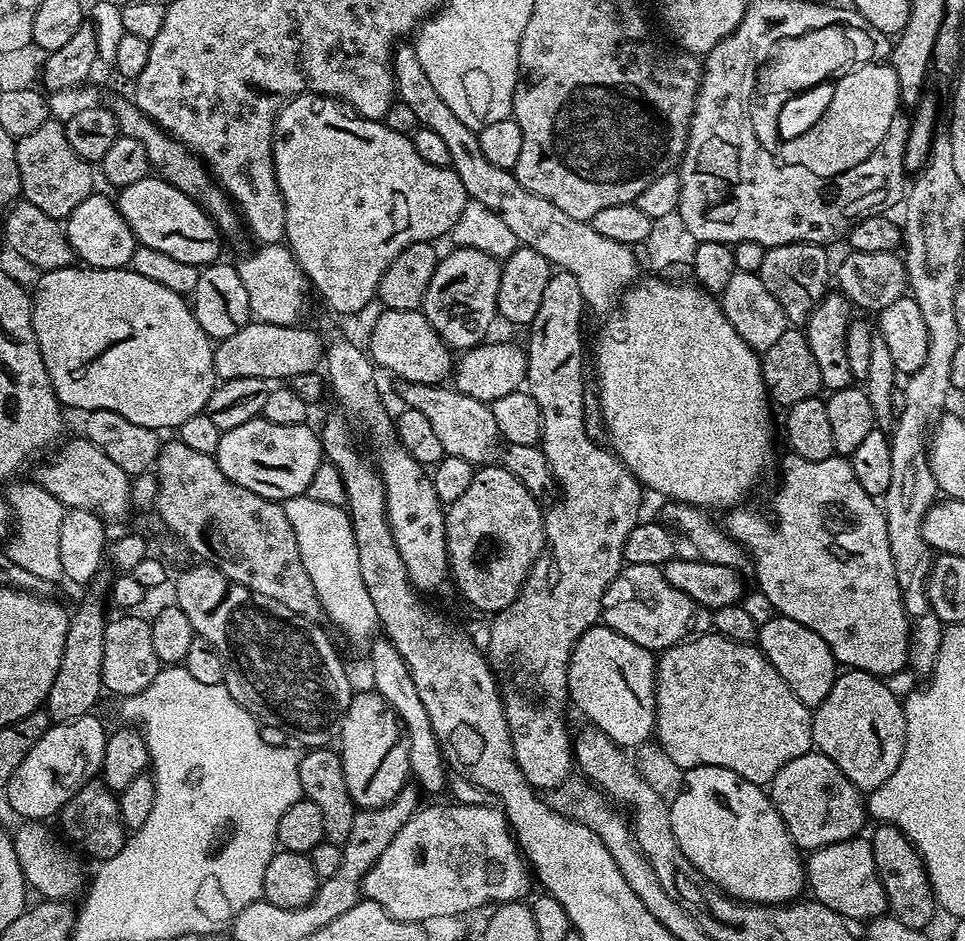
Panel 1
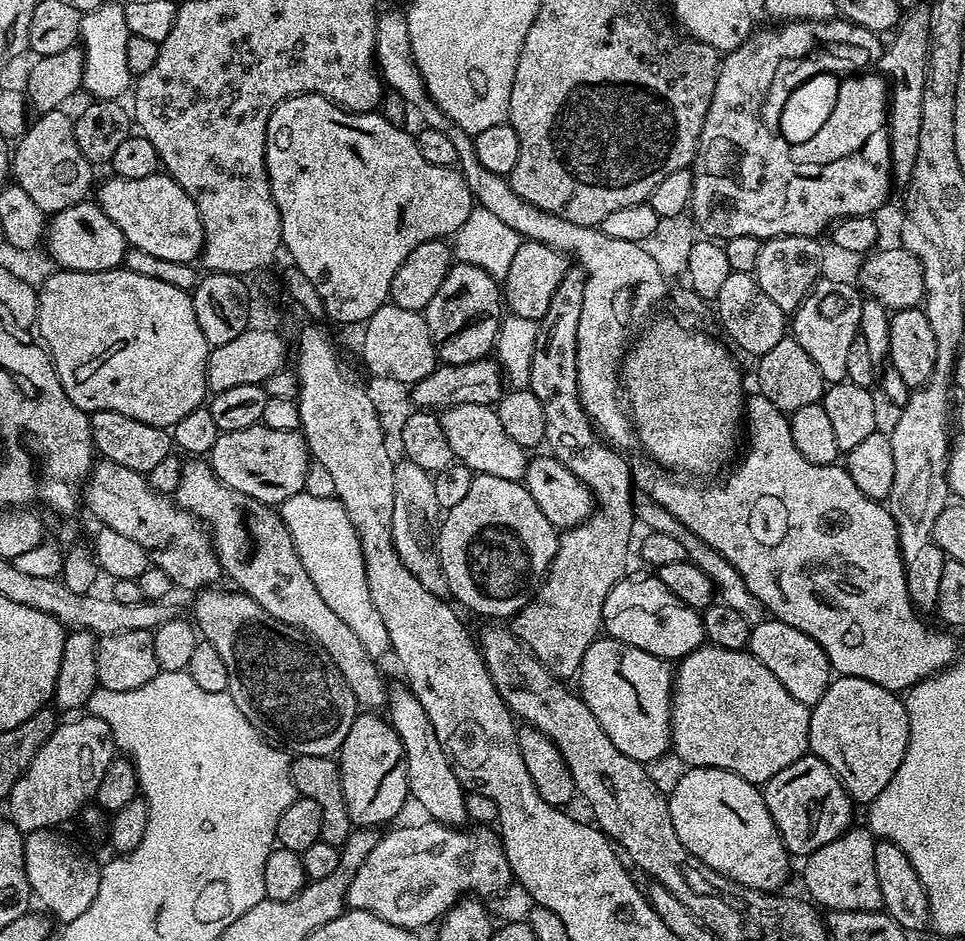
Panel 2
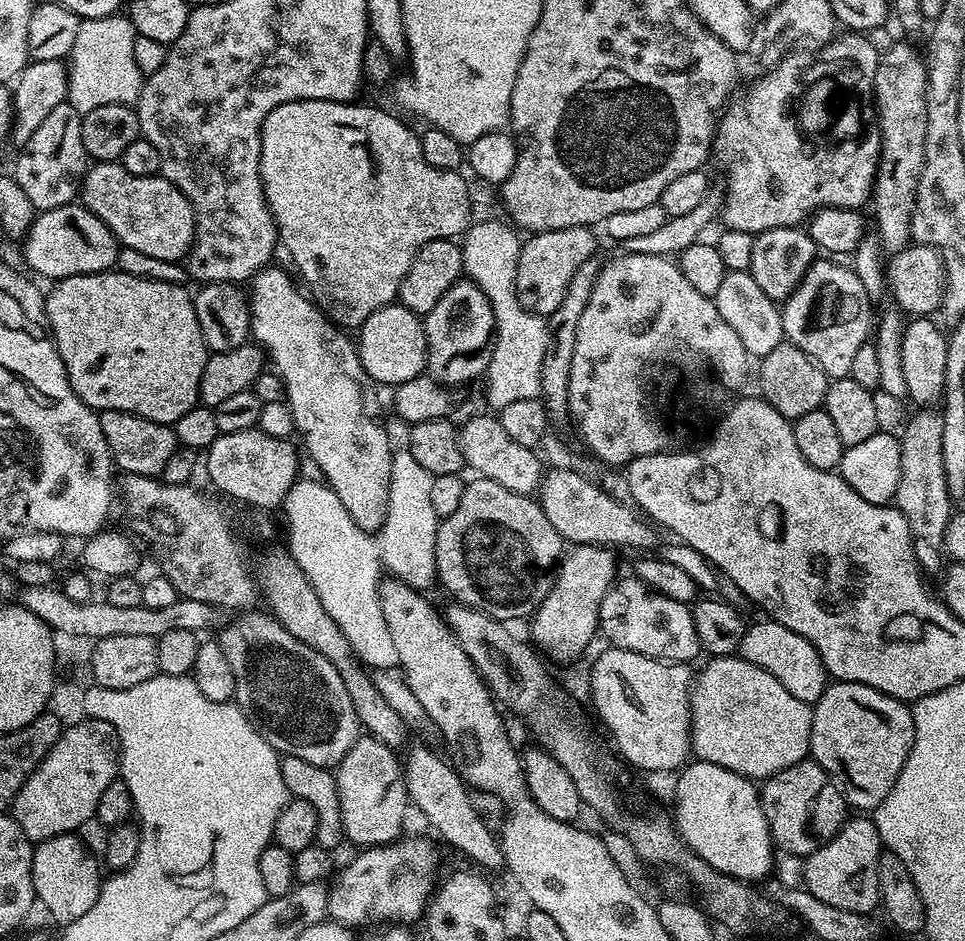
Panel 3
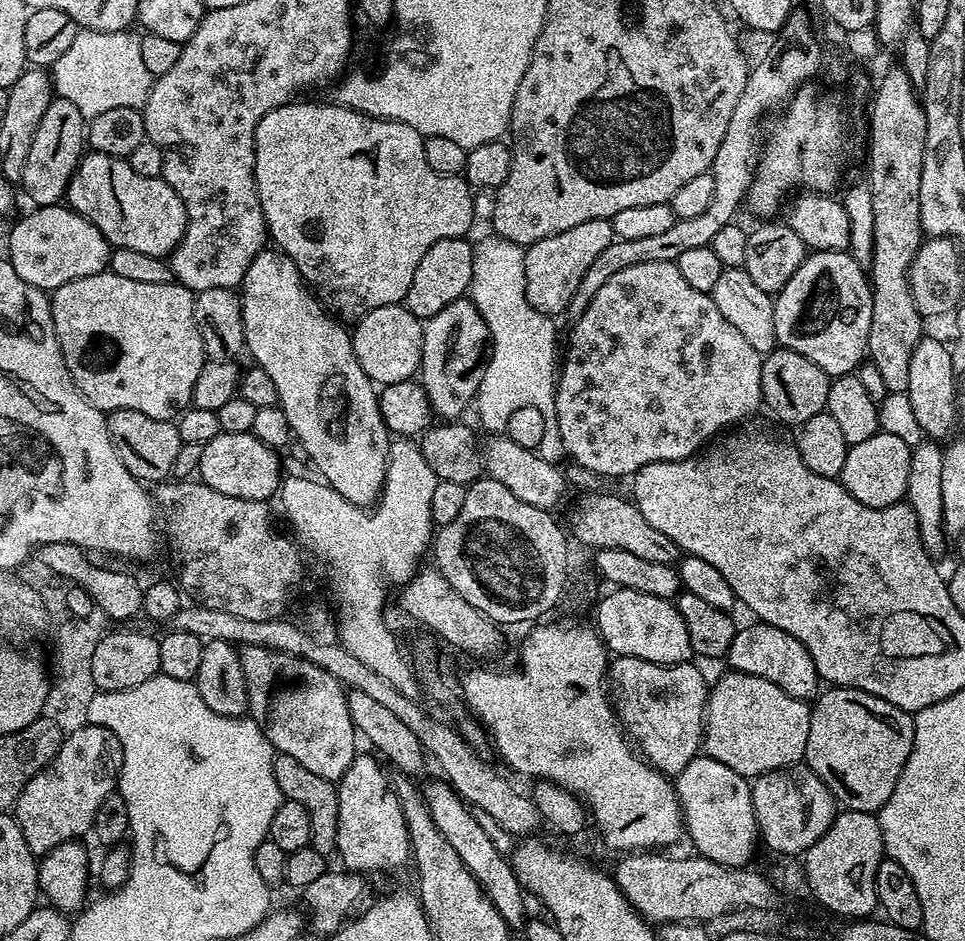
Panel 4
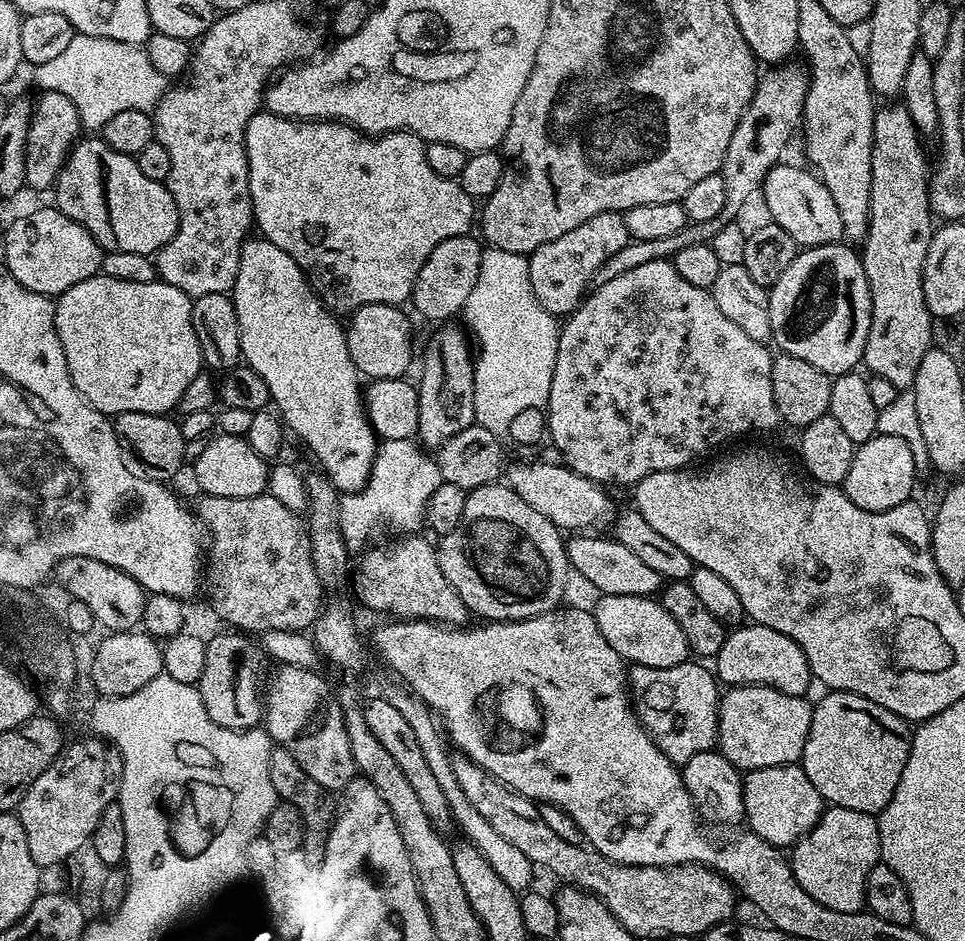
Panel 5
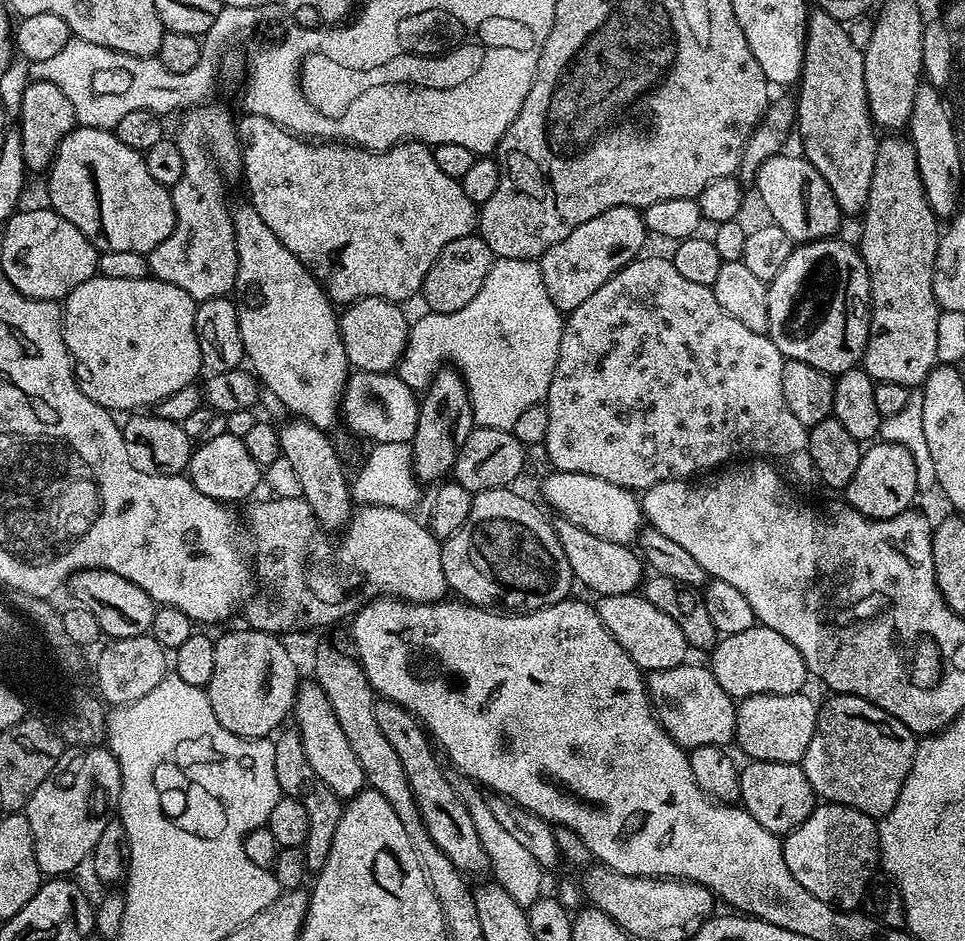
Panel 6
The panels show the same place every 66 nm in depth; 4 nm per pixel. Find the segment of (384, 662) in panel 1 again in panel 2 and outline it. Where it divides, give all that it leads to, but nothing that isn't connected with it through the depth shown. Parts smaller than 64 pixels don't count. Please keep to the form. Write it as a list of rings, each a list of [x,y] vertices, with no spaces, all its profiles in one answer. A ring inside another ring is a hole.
[[[400,684],[393,688],[391,685],[387,689],[386,716],[404,747],[406,778],[411,799],[417,800],[428,815],[425,817],[431,818],[435,823],[463,825],[468,816],[468,804],[464,801],[466,790],[458,782],[452,764],[446,758],[446,750],[442,750],[442,742],[438,742],[438,734],[434,734],[434,726],[426,710],[422,710],[422,702],[418,702],[411,688]]]

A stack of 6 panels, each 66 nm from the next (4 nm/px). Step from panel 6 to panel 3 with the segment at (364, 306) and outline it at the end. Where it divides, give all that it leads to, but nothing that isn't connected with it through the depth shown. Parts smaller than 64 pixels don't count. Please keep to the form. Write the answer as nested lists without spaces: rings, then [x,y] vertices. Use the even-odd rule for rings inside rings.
[[[393,302],[384,308],[374,310],[370,318],[358,329],[358,351],[366,374],[377,385],[395,386],[410,382],[410,378],[421,375],[428,363],[428,343],[424,333],[424,322],[399,302]]]

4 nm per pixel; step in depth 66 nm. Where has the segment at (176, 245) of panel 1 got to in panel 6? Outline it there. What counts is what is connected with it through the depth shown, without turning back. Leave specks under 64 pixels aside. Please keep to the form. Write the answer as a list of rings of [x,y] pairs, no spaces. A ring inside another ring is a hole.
[[[83,126],[73,128],[72,132],[66,134],[62,143],[58,146],[56,157],[52,159],[52,166],[46,173],[46,179],[48,179],[49,200],[47,200],[47,203],[50,205],[52,211],[57,212],[62,218],[66,218],[66,222],[70,222],[73,228],[82,230],[85,238],[100,252],[134,250],[135,252],[147,254],[154,250],[154,246],[166,242],[166,238],[170,238],[170,234],[176,229],[176,215],[174,214],[174,206],[172,205],[171,191],[161,186],[158,182],[154,182],[153,176],[150,175],[150,170],[146,170],[144,153],[138,150],[130,150],[130,146],[126,146],[126,142],[118,142],[115,131],[107,128],[86,128]]]

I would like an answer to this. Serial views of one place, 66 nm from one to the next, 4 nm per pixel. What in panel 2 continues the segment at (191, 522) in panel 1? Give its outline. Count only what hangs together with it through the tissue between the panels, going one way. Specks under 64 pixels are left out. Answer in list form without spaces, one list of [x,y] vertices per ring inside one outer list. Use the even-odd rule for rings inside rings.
[[[192,458],[183,465],[174,499],[179,508],[186,509],[206,525],[223,575],[229,576],[239,591],[254,598],[266,614],[274,614],[274,618],[294,626],[319,644],[342,674],[361,709],[380,710],[387,705],[386,683],[372,661],[373,653],[362,646],[358,634],[354,634],[354,630],[350,630],[350,626],[326,606],[322,594],[318,594],[318,586],[310,582],[302,558],[298,558],[286,522],[273,505],[258,502],[258,498],[250,498],[250,494],[226,486],[216,479],[211,463],[204,458]]]

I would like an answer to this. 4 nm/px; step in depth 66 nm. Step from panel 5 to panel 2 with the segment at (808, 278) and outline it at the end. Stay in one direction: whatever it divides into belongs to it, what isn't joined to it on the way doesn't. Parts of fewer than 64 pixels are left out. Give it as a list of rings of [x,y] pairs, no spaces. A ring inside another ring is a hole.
[[[827,278],[817,280],[790,320],[791,335],[798,342],[798,346],[802,346],[802,350],[806,350],[810,358],[814,358],[814,366],[818,366],[822,378],[828,384],[847,381],[846,361],[850,346],[854,346],[860,336],[860,319],[865,297],[861,289],[855,283],[852,284]]]

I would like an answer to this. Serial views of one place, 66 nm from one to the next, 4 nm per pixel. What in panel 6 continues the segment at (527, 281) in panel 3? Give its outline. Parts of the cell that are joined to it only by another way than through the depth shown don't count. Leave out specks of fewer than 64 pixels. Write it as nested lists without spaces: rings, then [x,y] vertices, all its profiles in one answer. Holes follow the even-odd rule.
[[[614,206],[598,214],[598,218],[582,222],[582,226],[566,234],[562,242],[550,246],[550,250],[546,250],[546,254],[538,261],[550,302],[554,302],[554,306],[558,306],[565,314],[573,312],[582,306],[582,302],[586,302],[586,298],[590,298],[590,294],[594,294],[594,290],[598,290],[598,286],[637,259],[645,251],[644,243],[647,240],[650,240],[650,234],[639,208]]]

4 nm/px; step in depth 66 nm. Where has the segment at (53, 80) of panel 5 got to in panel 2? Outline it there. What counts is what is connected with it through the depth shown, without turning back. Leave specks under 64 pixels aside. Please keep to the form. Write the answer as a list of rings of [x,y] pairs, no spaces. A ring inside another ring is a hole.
[[[105,2],[94,10],[83,13],[80,17],[79,43],[84,50],[84,82],[83,91],[89,92],[89,97],[98,100],[115,100],[123,97],[123,92],[133,87],[134,77],[126,66],[126,42],[128,27],[124,4]]]

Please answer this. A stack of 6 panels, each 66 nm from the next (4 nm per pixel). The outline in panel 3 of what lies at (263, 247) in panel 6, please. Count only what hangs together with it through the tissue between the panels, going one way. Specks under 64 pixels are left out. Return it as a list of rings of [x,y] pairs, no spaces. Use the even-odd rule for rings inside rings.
[[[275,266],[261,268],[252,277],[252,292],[250,288],[248,302],[252,315],[250,336],[264,349],[271,367],[282,378],[286,403],[296,423],[296,432],[304,439],[304,448],[308,451],[309,458],[320,467],[319,475],[334,490],[334,494],[338,494],[338,502],[346,506],[346,514],[358,522],[360,529],[375,534],[388,517],[388,503],[394,483],[394,448],[393,445],[388,445],[388,432],[380,421],[380,400],[376,397],[378,388],[362,366],[357,345],[348,341],[349,333],[333,324],[305,293],[304,297],[296,289],[297,281],[293,280]]]

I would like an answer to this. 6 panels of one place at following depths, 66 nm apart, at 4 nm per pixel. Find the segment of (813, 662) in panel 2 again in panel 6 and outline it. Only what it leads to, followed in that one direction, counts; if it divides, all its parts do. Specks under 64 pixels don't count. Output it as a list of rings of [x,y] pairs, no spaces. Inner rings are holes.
[[[757,623],[755,628],[742,630],[742,634],[730,634],[723,637],[717,643],[716,647],[710,653],[710,667],[714,678],[718,678],[718,686],[726,690],[734,698],[743,698],[745,696],[777,696],[778,694],[794,694],[795,692],[804,692],[806,686],[804,683],[810,680],[810,673],[806,662],[802,662],[802,654],[778,630],[770,630],[762,623]]]

